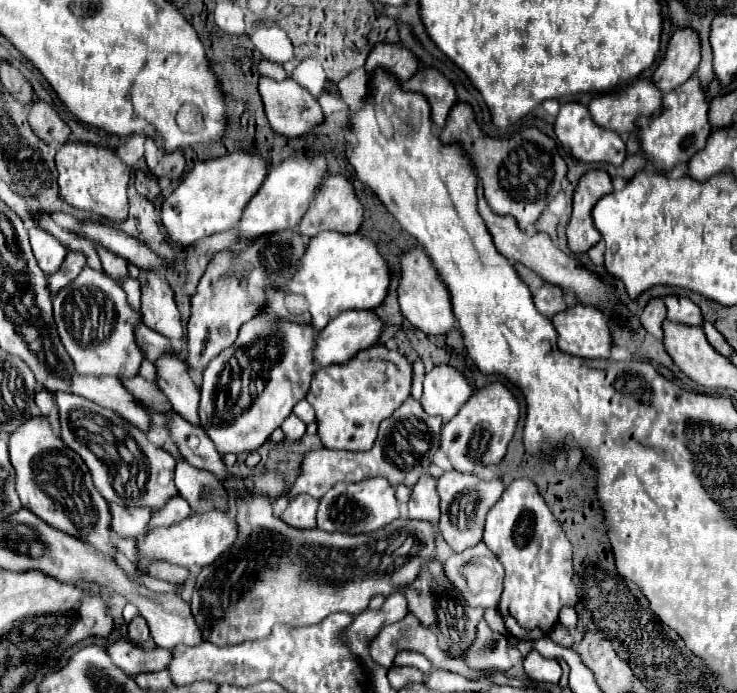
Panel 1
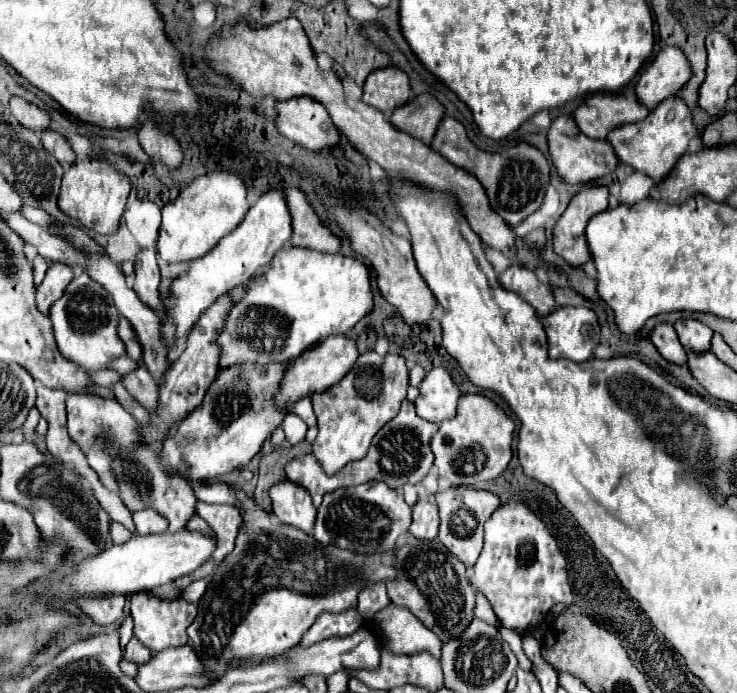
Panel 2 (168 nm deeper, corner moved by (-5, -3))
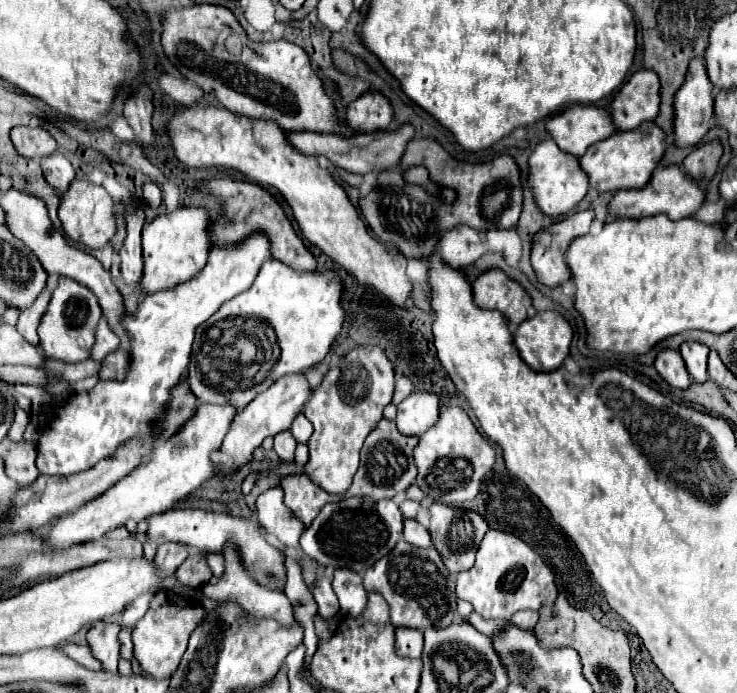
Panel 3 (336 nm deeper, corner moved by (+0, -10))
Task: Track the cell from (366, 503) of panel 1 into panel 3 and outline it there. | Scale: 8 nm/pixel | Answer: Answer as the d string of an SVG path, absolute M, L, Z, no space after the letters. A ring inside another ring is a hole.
M343 498L321 508L313 524L301 536L301 550L321 566L351 568L357 574L363 574L395 548L401 534L403 514L393 500L371 502L363 498Z

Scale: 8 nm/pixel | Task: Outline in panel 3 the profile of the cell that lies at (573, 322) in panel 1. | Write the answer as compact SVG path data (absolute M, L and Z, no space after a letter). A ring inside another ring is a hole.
M547 310L547 312L537 312L533 318L519 324L513 338L515 338L515 344L517 344L521 358L533 370L549 372L549 370L561 368L565 358L569 356L569 346L571 346L571 340L573 340L573 328L563 314L559 314L555 310Z

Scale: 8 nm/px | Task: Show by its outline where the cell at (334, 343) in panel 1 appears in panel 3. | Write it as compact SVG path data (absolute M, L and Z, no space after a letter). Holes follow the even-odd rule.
M293 372L293 374L285 374L281 376L275 384L271 384L261 396L257 396L253 402L249 402L245 406L245 410L241 410L225 440L223 440L223 446L219 452L213 454L213 462L219 466L219 472L227 472L231 474L233 470L237 470L239 466L247 464L251 460L251 454L253 450L267 438L267 436L275 436L277 432L283 432L283 430L289 430L291 422L295 420L295 416L303 410L305 402L309 400L309 396L313 394L313 388L307 380L307 376L303 372Z

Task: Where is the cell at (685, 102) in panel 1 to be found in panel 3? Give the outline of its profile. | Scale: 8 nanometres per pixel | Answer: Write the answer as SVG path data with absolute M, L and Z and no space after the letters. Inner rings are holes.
M645 122L629 132L615 132L611 138L605 138L581 156L581 166L589 174L589 184L599 192L617 192L629 188L645 188L649 184L653 170L661 164L667 150L667 134L655 122Z

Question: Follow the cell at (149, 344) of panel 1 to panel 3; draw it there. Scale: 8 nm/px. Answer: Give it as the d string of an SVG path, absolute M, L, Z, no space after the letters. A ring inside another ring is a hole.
M103 318L101 324L97 326L97 336L95 336L95 346L93 346L93 360L105 360L107 354L115 352L115 348L119 348L119 338L111 332L111 328L107 326L107 320Z

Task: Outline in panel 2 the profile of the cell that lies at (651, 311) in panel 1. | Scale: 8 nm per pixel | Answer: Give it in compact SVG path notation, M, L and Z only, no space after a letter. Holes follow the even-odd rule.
M668 323L656 325L656 329L652 331L650 341L654 343L654 347L658 349L658 353L660 353L666 361L670 361L670 363L674 363L674 365L684 365L684 363L688 361L688 353L686 353L684 347L680 345L678 335L676 335L676 331L674 331L672 325L668 325Z

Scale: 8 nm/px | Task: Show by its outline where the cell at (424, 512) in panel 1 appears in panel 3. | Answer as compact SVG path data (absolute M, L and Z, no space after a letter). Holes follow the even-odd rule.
M405 518L405 530L403 530L403 538L417 546L417 548L429 548L431 546L431 536L429 530L425 526L421 526L417 520L409 520Z

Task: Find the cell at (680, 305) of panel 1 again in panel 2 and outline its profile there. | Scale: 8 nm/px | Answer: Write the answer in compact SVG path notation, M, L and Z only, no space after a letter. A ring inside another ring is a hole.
M680 319L680 321L676 321L674 329L676 329L680 343L684 345L686 351L692 351L692 353L710 351L712 329L706 327L704 323L694 321L694 319Z

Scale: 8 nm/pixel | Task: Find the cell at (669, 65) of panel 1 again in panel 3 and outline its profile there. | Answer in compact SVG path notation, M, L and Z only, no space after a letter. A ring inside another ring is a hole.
M637 70L619 90L611 104L611 116L619 130L637 128L645 120L655 120L659 112L661 80L653 70Z

